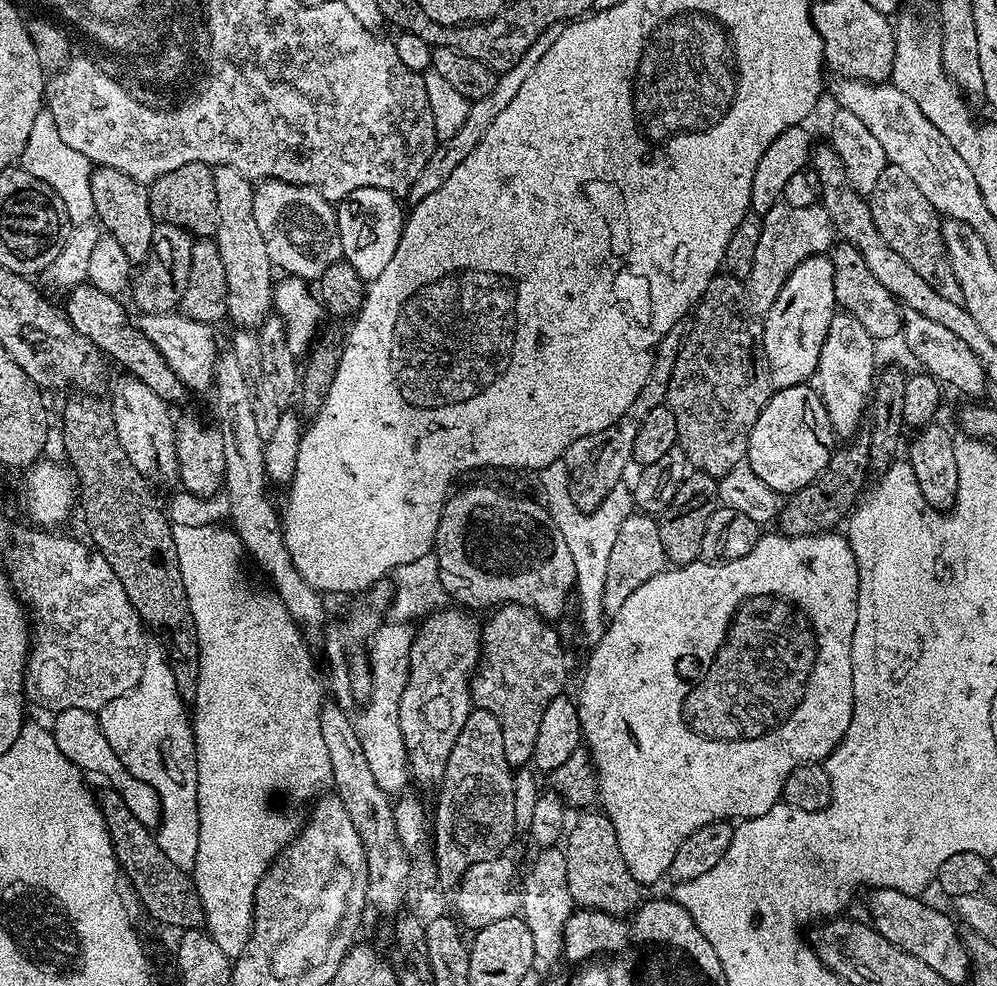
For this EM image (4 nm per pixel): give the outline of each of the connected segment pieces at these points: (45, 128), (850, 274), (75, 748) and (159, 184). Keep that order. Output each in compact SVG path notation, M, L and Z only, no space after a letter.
M41 110L38 118L34 118L34 130L30 130L30 138L19 163L30 174L34 174L34 178L46 182L46 186L50 186L58 198L62 198L66 214L73 225L93 223L96 211L94 198L90 195L90 178L94 165L91 160L78 154L78 150L62 142L58 126L54 126L54 118L46 110Z
M840 242L831 249L834 266L834 298L837 309L841 313L858 318L858 323L870 334L873 340L883 342L891 336L899 337L902 332L902 305L895 296L874 278L870 266L866 266L862 254L854 250L854 246Z
M69 709L55 713L53 720L53 724L50 724L52 737L58 745L58 750L62 751L67 760L89 775L98 774L106 778L107 785L120 793L126 808L130 810L134 818L146 827L155 829L163 815L160 795L149 783L142 782L140 778L134 777L130 770L127 770L125 763L118 758L118 754L107 741L105 732L101 729L99 717L90 711Z
M190 162L162 174L148 188L152 219L161 224L173 224L196 238L215 237L218 226L218 198L214 198L214 174L209 165Z

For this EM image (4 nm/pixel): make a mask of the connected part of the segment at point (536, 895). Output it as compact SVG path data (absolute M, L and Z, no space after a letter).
M559 847L542 848L537 856L528 864L528 873L522 876L522 891L518 896L518 912L530 926L530 934L534 934L534 954L537 961L552 964L562 956L564 943L564 923L574 911L572 895L566 882L566 860Z

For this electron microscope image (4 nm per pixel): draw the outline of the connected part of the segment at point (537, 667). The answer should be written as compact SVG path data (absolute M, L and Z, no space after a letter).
M501 604L492 614L488 621L483 621L480 630L480 662L470 676L472 703L498 718L506 762L509 769L517 770L532 764L534 738L538 738L538 725L542 722L542 714L546 706L550 706L550 702L554 702L554 698L558 698L565 691L568 668L564 665L564 648L560 645L560 636L552 629L555 627L534 610L521 604Z

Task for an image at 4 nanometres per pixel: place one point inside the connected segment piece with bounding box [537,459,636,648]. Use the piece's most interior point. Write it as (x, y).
(590, 535)

